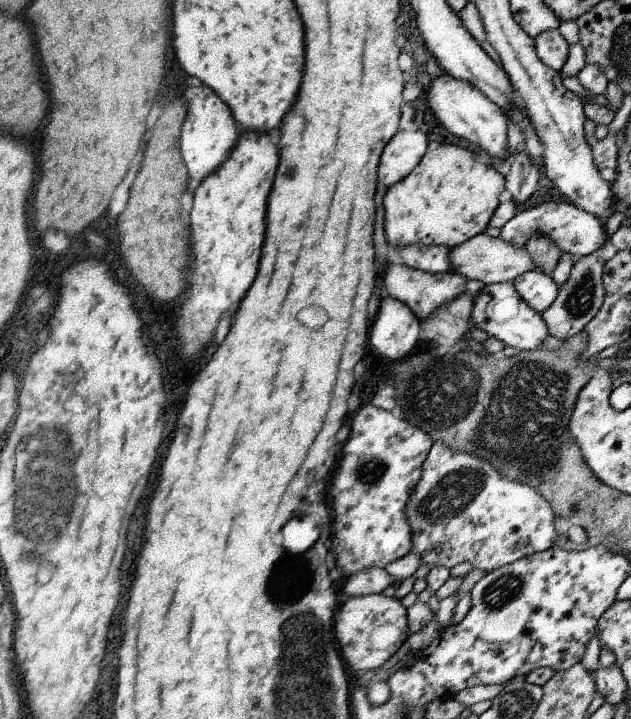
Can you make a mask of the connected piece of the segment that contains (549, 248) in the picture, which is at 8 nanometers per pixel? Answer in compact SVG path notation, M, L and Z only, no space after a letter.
M535 232L535 236L529 242L525 242L523 250L531 258L535 270L547 274L549 278L553 276L553 270L559 264L559 258L561 258L561 250L559 250L557 244L553 244L547 236Z

